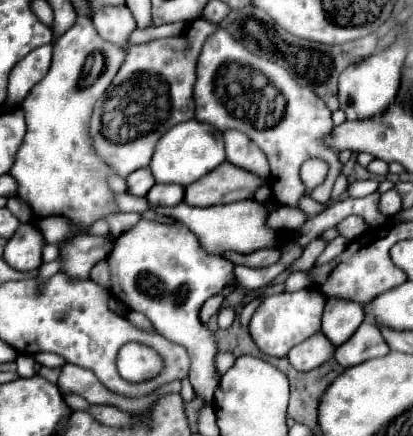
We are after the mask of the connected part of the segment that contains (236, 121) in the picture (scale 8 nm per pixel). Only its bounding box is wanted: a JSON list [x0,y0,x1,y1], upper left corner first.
[195,28,343,208]

